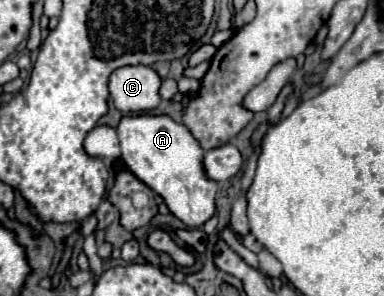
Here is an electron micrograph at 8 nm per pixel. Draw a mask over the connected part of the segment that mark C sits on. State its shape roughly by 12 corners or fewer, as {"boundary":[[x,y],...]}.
{"boundary":[[147,65],[119,67],[109,93],[123,113],[159,105],[161,79]]}

